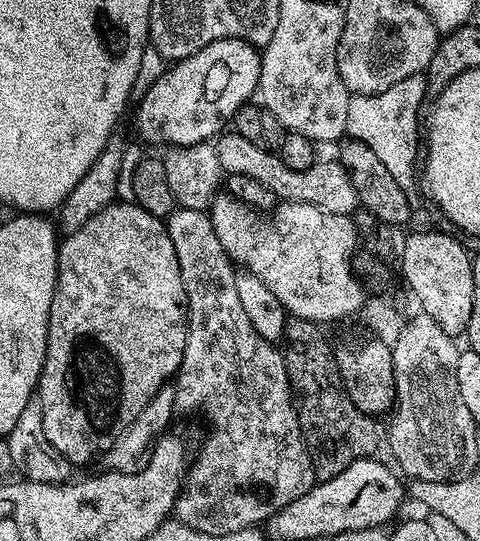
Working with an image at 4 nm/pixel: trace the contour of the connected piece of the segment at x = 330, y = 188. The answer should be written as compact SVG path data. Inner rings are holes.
M235 130L221 135L216 144L221 169L228 174L249 176L250 179L258 181L263 188L267 188L273 197L284 202L289 200L310 202L317 204L319 208L343 216L352 216L355 213L358 199L354 182L350 180L350 174L342 167L339 159L320 158L306 170L290 170L290 166L286 166L286 162L282 162L282 158L275 151L263 152L260 147L257 141L247 140Z

